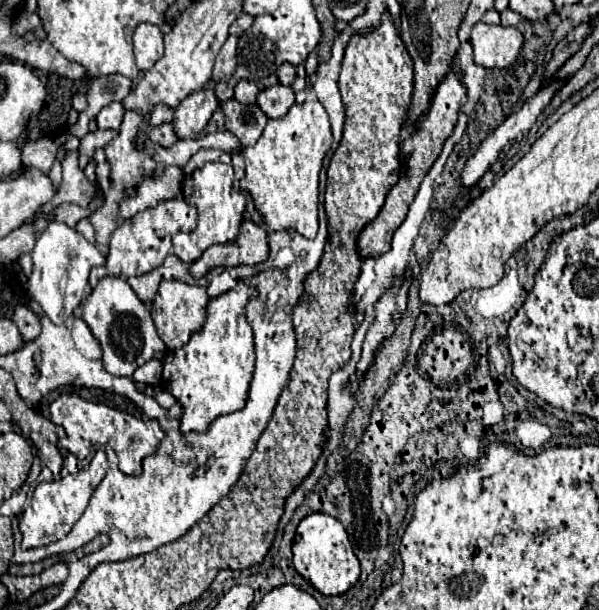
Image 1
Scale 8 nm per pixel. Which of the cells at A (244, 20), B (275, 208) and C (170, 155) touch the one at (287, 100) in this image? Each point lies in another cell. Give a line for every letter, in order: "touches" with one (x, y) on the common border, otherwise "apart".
A: apart
B: touches (284, 114)
C: apart

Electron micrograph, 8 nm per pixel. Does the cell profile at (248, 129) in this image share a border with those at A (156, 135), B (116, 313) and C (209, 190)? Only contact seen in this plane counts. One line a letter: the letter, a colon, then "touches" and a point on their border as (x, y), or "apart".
A: apart
B: apart
C: apart

